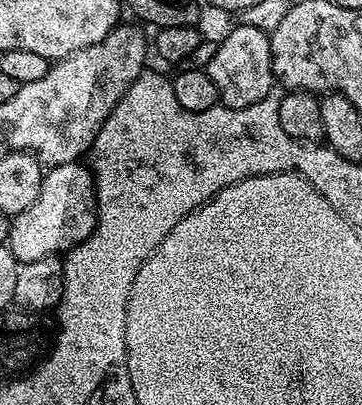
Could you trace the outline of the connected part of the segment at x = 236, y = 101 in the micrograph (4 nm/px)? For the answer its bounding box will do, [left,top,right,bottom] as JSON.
[207,25,275,108]

